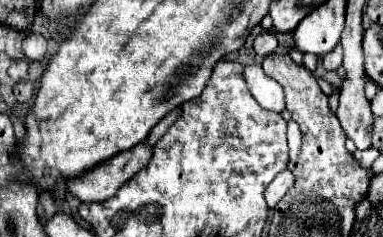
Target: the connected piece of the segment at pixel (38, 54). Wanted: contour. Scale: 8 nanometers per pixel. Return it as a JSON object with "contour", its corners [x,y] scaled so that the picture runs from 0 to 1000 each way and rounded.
{"contour":[[[76,139],[57,181],[60,224],[81,253],[107,257],[123,224],[123,169],[104,143]]]}

